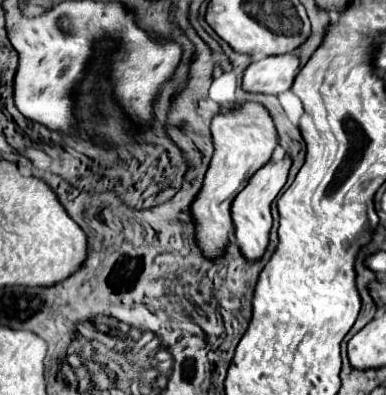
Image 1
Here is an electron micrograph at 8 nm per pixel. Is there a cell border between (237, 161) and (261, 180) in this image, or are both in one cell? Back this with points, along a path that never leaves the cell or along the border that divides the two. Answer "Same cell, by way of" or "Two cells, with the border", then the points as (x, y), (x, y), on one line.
Two cells, with the border (234, 225), (231, 216), (231, 206), (236, 195), (246, 187), (250, 177), (256, 171), (259, 171), (260, 167), (263, 167), (270, 161)

